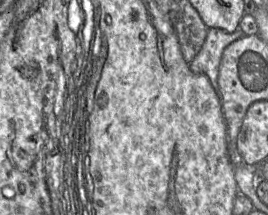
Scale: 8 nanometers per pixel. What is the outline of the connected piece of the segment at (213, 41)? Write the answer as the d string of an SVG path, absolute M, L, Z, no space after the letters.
M210 28L207 31L201 50L193 61L189 63L190 70L193 73L208 76L221 104L222 95L218 85L218 75L223 51L228 45L244 36L246 35L240 28L233 33L227 33L218 28Z

